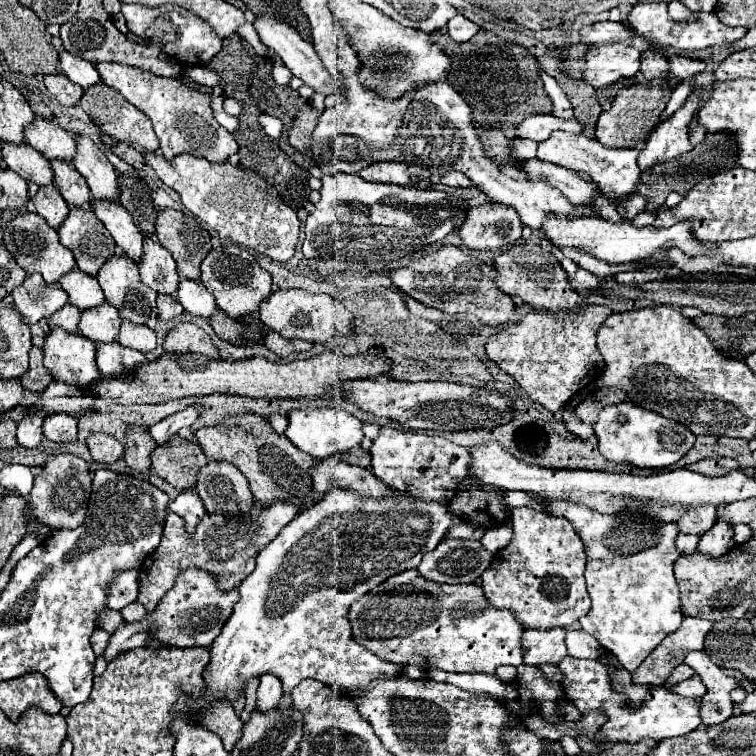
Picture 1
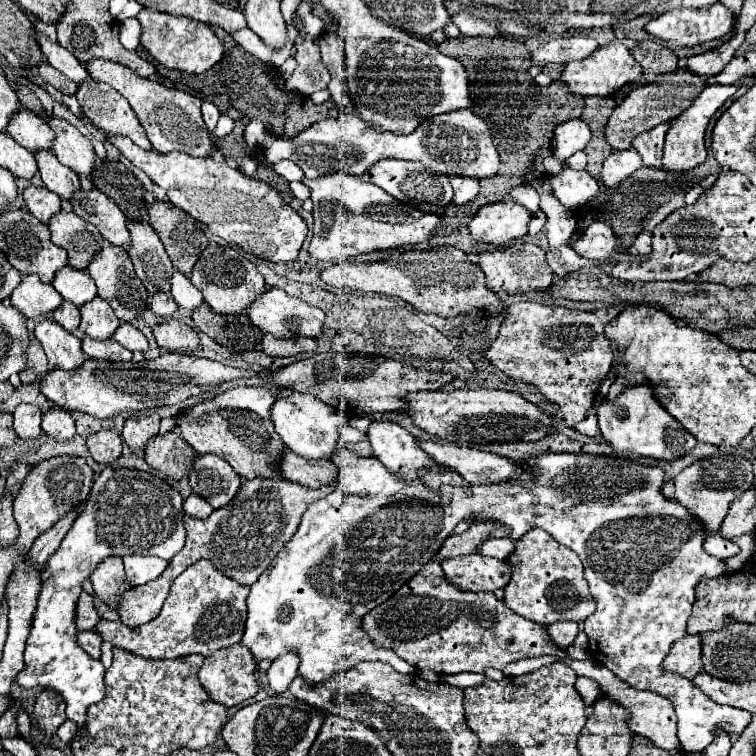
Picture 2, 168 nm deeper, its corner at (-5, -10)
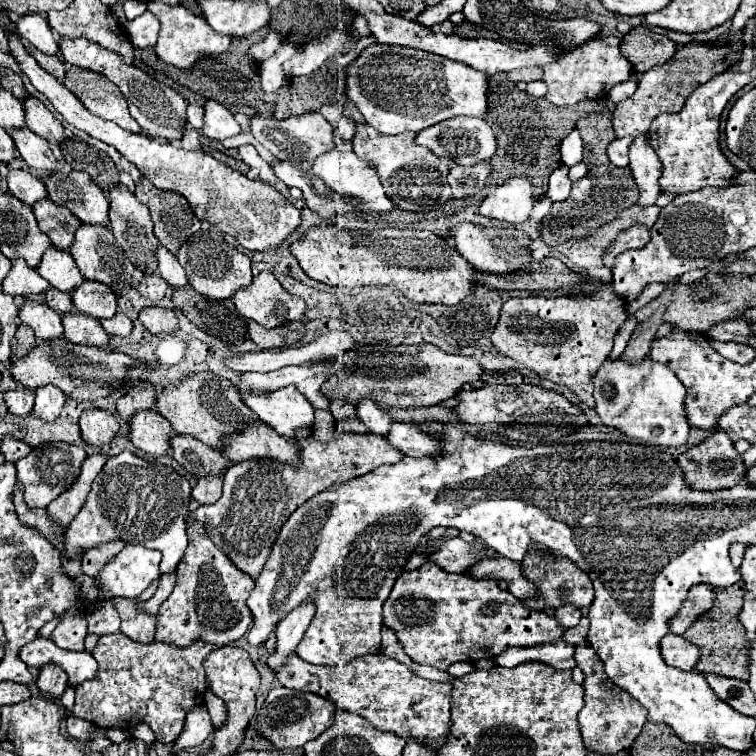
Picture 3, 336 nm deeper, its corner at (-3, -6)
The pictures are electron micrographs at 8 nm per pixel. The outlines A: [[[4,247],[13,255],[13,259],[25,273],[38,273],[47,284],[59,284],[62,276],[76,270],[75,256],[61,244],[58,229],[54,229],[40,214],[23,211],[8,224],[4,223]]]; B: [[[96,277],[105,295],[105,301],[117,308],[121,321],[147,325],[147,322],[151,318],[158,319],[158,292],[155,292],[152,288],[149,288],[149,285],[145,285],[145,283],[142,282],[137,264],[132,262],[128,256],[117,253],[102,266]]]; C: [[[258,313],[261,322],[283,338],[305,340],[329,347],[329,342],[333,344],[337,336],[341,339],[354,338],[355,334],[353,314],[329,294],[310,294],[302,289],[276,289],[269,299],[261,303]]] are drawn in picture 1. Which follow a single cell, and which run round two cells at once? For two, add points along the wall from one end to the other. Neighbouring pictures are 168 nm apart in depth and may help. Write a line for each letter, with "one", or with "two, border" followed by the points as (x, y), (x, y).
A: one
B: one
C: one

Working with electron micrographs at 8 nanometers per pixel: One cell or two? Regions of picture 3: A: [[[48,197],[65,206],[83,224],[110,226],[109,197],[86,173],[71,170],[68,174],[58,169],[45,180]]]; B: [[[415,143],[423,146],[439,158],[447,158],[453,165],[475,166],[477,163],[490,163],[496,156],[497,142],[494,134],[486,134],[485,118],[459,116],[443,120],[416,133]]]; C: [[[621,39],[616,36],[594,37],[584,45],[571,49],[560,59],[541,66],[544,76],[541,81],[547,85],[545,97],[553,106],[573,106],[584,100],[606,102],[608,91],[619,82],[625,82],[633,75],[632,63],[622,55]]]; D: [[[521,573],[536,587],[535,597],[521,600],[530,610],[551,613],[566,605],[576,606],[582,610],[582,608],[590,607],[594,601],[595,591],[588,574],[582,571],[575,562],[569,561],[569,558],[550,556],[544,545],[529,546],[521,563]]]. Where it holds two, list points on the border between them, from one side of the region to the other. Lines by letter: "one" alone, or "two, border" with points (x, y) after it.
A: one
B: one
C: one
D: one

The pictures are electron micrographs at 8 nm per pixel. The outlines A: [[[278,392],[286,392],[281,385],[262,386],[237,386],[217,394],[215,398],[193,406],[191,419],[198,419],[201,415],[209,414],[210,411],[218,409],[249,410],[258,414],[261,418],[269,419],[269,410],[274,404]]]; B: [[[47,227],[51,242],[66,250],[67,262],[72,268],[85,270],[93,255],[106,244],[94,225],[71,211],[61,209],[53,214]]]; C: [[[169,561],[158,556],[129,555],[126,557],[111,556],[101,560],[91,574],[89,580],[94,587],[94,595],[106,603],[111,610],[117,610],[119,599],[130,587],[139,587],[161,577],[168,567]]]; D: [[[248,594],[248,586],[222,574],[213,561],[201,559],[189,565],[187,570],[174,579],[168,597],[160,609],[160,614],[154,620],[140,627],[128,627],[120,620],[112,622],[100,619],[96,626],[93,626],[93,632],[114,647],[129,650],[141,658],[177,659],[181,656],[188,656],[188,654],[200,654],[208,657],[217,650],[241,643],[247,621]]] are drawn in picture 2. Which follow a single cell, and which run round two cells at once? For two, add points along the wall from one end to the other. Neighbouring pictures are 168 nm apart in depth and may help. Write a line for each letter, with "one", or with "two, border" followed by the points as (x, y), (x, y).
A: one
B: one
C: two, border (123, 557), (124, 579), (131, 586)
D: one

